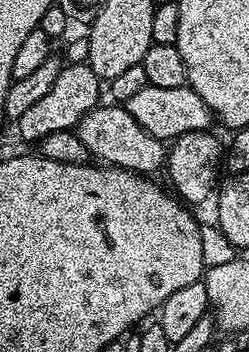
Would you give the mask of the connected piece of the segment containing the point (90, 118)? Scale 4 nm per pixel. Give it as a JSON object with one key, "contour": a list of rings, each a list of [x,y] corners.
{"contour":[[[98,104],[91,112],[87,112],[87,116],[83,116],[75,127],[75,133],[83,142],[83,148],[87,148],[90,159],[107,166],[118,166],[120,170],[130,170],[133,174],[156,175],[156,170],[160,171],[166,165],[166,143],[151,136],[151,132],[147,132],[147,128],[143,128],[143,124],[139,124],[139,120],[135,120],[135,116],[131,116],[131,112],[125,109],[124,105],[105,105]]]}

